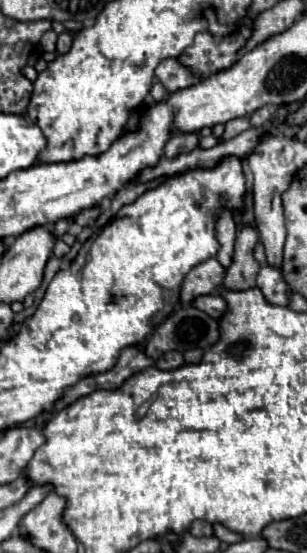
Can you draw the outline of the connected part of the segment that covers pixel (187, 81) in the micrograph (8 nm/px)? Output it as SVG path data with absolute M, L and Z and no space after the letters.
M168 58L164 62L160 62L160 66L156 68L156 78L164 84L164 88L168 92L176 92L180 88L188 88L194 86L200 78L192 74L192 70L184 64L180 64L176 58Z

